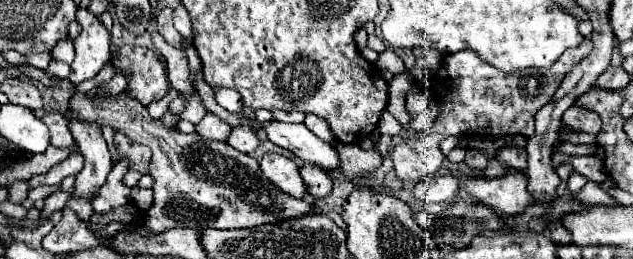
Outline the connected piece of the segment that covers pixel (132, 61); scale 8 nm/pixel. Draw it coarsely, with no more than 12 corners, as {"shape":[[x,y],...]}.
{"shape":[[122,46],[114,64],[132,72],[126,92],[142,104],[170,90],[154,50]]}

